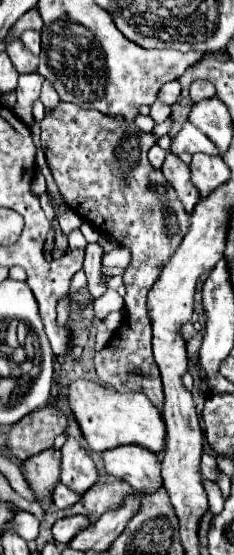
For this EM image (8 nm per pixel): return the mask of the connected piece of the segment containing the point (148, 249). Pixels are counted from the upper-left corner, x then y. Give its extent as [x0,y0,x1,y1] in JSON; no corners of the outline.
[42,102,190,412]

